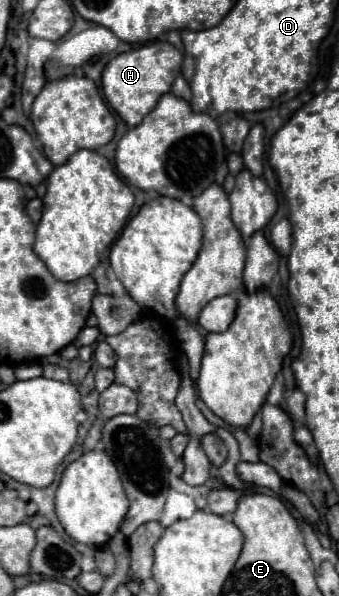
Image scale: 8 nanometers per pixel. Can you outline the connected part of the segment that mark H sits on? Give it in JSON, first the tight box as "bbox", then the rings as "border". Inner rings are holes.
{"bbox":[103,41,183,127],"border":[[[153,41],[113,57],[103,71],[103,93],[107,103],[117,111],[117,115],[129,125],[137,127],[143,117],[155,107],[161,95],[169,93],[175,77],[179,75],[183,55],[167,41]]]}

